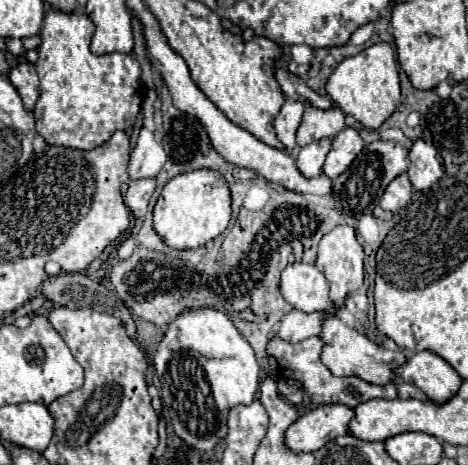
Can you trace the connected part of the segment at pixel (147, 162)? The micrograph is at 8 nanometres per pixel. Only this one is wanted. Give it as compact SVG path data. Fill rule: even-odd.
M141 128L141 134L137 138L137 144L131 152L129 158L129 178L139 180L139 178L155 178L159 170L163 168L167 160L165 150L161 148L161 142L157 142L155 134Z

